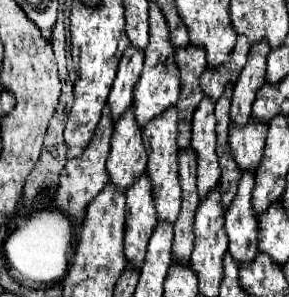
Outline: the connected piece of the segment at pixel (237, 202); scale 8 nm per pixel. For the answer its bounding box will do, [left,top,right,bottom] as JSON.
[225,171,259,261]

